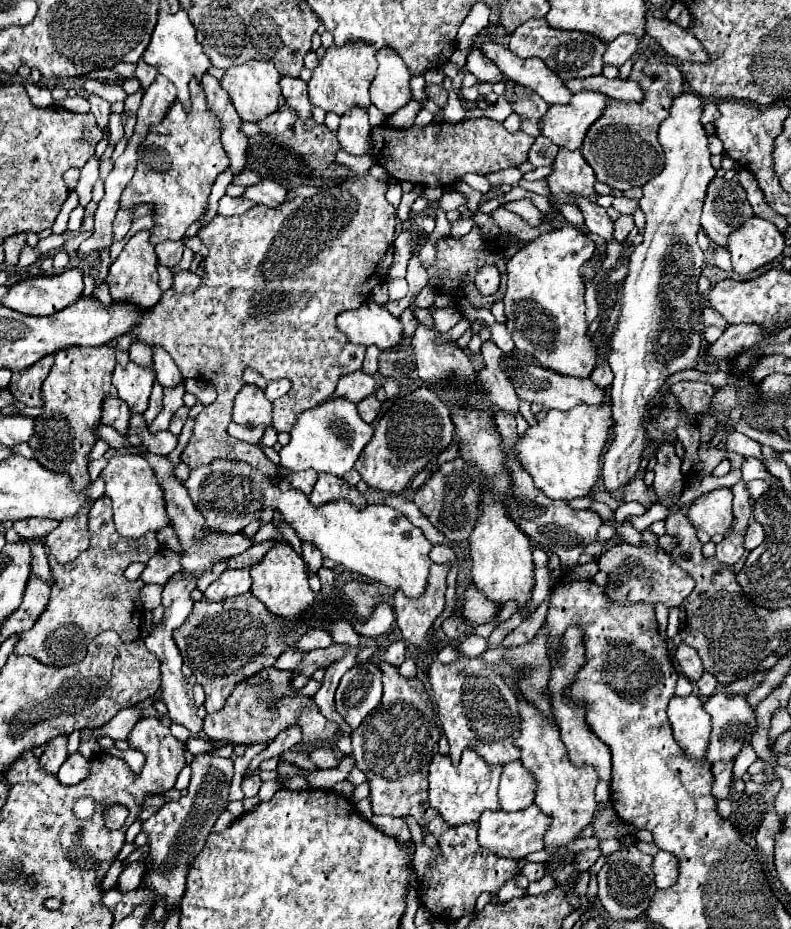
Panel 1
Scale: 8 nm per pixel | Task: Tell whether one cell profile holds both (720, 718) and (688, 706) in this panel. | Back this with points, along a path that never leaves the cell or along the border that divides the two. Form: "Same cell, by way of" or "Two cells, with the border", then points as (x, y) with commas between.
Two cells, with the border (703, 699), (704, 710), (707, 713), (709, 713), (711, 718), (711, 732), (709, 737), (709, 744), (707, 745), (706, 760)

